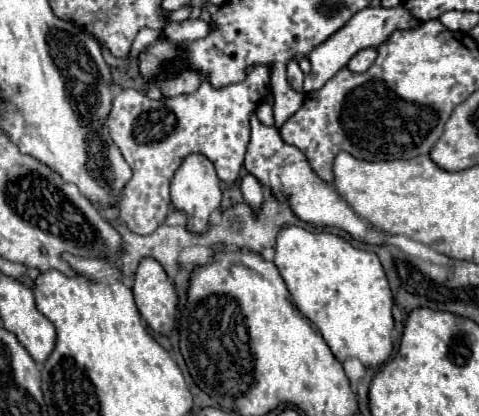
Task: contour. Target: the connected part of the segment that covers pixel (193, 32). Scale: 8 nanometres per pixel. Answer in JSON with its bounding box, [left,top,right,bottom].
[163,20,211,42]

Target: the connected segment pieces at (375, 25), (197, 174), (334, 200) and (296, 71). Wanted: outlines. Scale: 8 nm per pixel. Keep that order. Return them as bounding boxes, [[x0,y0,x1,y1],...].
[[305,4,419,92],[171,154,221,232],[245,113,385,244],[287,60,303,92]]

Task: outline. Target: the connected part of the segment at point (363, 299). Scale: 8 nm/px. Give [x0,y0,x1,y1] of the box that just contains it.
[275,226,393,366]

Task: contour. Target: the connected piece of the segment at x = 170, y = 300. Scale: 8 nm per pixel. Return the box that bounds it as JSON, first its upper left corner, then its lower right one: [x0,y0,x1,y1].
[133,258,177,334]

